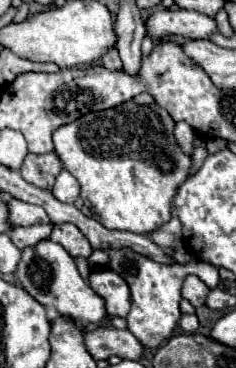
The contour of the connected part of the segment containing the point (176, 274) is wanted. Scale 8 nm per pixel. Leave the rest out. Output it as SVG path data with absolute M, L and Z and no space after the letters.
M109 248L109 268L117 272L131 290L131 312L127 316L127 328L131 334L145 346L145 348L157 348L163 340L167 340L179 318L179 303L182 299L181 289L185 276L189 274L197 275L210 289L219 286L219 274L217 268L202 261L193 259L187 264L159 264L149 260L147 256L141 256L133 252L131 248Z

